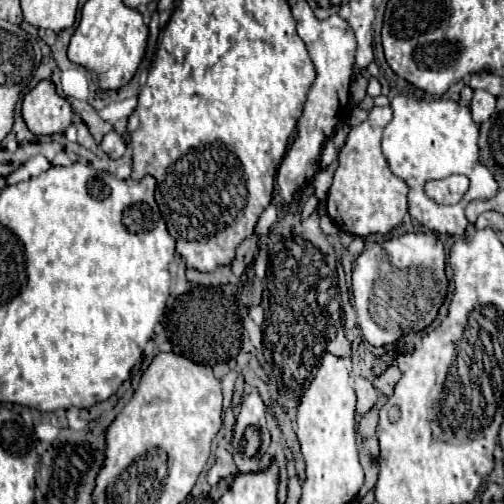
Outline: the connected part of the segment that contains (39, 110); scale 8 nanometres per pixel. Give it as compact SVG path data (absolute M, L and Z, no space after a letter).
M41 81L23 97L21 115L31 133L53 135L63 133L71 125L73 109L65 97L57 95L51 81Z

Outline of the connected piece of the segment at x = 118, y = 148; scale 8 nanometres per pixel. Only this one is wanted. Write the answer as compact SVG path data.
M109 131L109 133L103 137L103 141L101 141L99 147L101 147L101 151L107 153L111 159L123 157L123 153L125 153L125 149L127 149L125 141L123 141L115 131Z

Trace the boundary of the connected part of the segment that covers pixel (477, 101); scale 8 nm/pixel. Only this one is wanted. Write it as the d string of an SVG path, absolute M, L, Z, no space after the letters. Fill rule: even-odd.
M477 89L475 95L473 95L473 101L471 101L471 113L473 113L473 121L475 123L483 123L491 117L493 109L495 109L495 97L487 91L481 91Z

